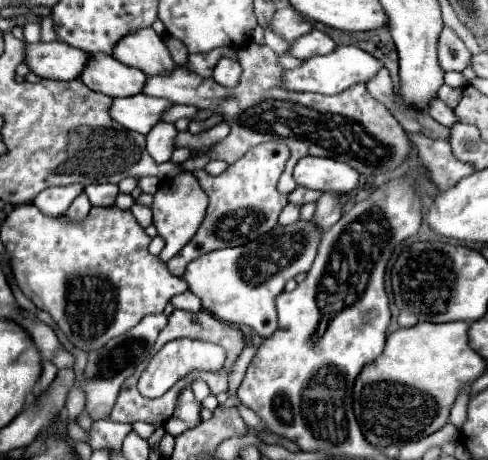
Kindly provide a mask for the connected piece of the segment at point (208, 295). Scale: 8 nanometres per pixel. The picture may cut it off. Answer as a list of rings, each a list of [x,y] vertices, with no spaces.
[[[300,220],[300,222],[294,222],[290,226],[276,226],[274,230],[270,230],[268,234],[260,236],[254,242],[248,242],[244,246],[238,246],[238,248],[214,250],[206,256],[200,256],[198,260],[192,260],[186,266],[186,272],[184,272],[182,280],[186,280],[188,290],[194,292],[202,300],[202,308],[212,312],[218,320],[228,322],[228,324],[238,324],[238,326],[250,326],[252,330],[256,330],[258,336],[266,338],[278,326],[276,306],[274,306],[276,296],[284,290],[284,284],[290,278],[294,278],[300,272],[310,270],[310,266],[314,262],[314,256],[318,252],[320,236],[322,236],[322,230],[318,230],[312,222],[302,222]]]

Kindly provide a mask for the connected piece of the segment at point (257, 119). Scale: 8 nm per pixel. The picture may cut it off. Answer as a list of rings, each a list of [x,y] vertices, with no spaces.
[[[246,44],[240,48],[240,58],[242,76],[234,88],[222,88],[212,78],[200,78],[188,68],[176,68],[166,76],[148,76],[144,88],[148,96],[168,98],[174,104],[192,104],[200,110],[210,110],[214,114],[220,114],[230,124],[230,134],[220,144],[210,148],[208,154],[192,156],[182,162],[180,166],[184,170],[200,170],[210,160],[224,160],[226,164],[234,164],[252,146],[282,140],[288,144],[292,156],[279,178],[278,191],[288,194],[296,188],[292,170],[302,156],[330,156],[342,160],[344,164],[350,164],[362,176],[390,174],[406,162],[412,144],[404,128],[386,110],[384,104],[368,94],[364,84],[356,84],[338,96],[286,92],[286,88],[280,88],[286,70],[278,64],[280,56],[274,54],[268,46]]]

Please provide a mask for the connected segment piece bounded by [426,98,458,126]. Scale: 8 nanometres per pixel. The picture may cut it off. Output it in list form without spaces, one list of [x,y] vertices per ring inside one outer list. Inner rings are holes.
[[[434,98],[434,100],[428,104],[426,112],[428,112],[436,122],[440,122],[440,124],[444,124],[444,126],[452,126],[452,124],[458,122],[456,116],[454,116],[454,110],[448,108],[446,104],[442,104],[442,100],[438,100],[438,98]]]

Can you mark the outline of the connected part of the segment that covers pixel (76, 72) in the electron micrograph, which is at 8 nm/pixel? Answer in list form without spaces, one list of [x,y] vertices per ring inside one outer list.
[[[38,42],[26,46],[24,62],[40,78],[50,80],[74,80],[82,74],[90,54],[82,52],[66,42]]]

